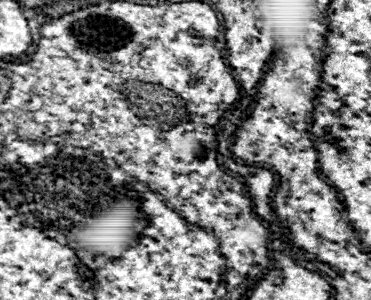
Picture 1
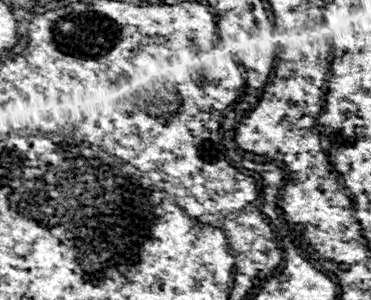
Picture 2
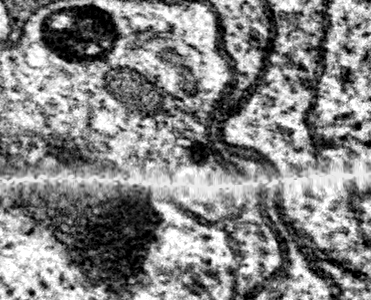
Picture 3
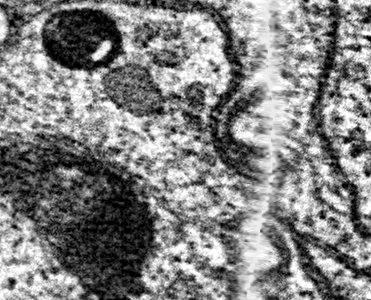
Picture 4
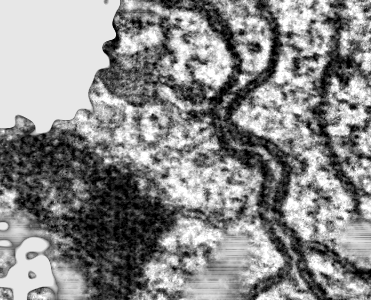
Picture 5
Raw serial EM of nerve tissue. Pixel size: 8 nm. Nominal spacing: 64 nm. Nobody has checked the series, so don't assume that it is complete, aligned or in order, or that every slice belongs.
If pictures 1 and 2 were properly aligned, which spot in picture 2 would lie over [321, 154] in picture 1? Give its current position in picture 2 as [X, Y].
[327, 153]

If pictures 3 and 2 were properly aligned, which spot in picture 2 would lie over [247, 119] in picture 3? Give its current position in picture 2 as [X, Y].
[258, 118]

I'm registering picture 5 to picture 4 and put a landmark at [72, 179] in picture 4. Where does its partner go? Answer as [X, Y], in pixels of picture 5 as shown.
[73, 173]

